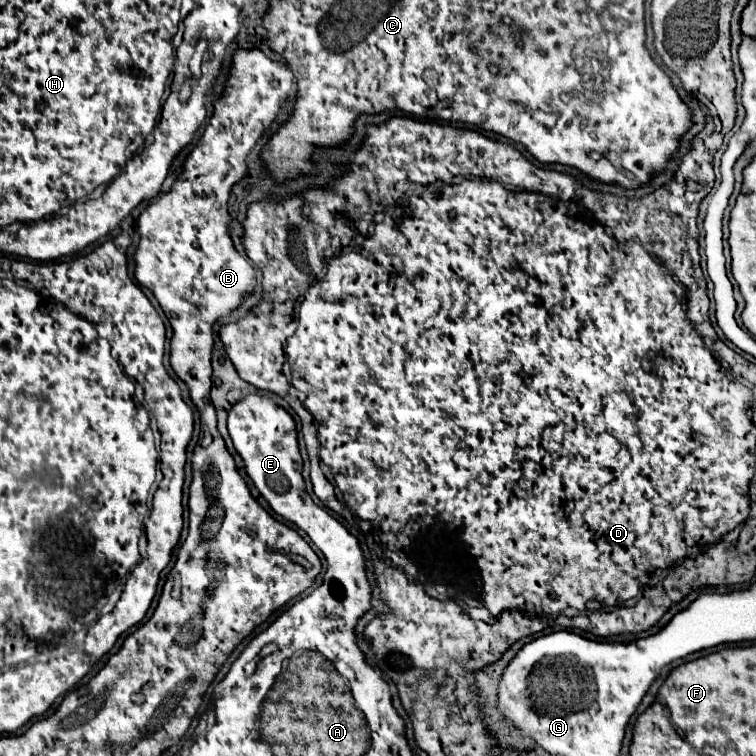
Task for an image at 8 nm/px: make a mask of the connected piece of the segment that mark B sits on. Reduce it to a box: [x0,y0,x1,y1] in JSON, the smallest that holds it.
[134,49,294,389]

